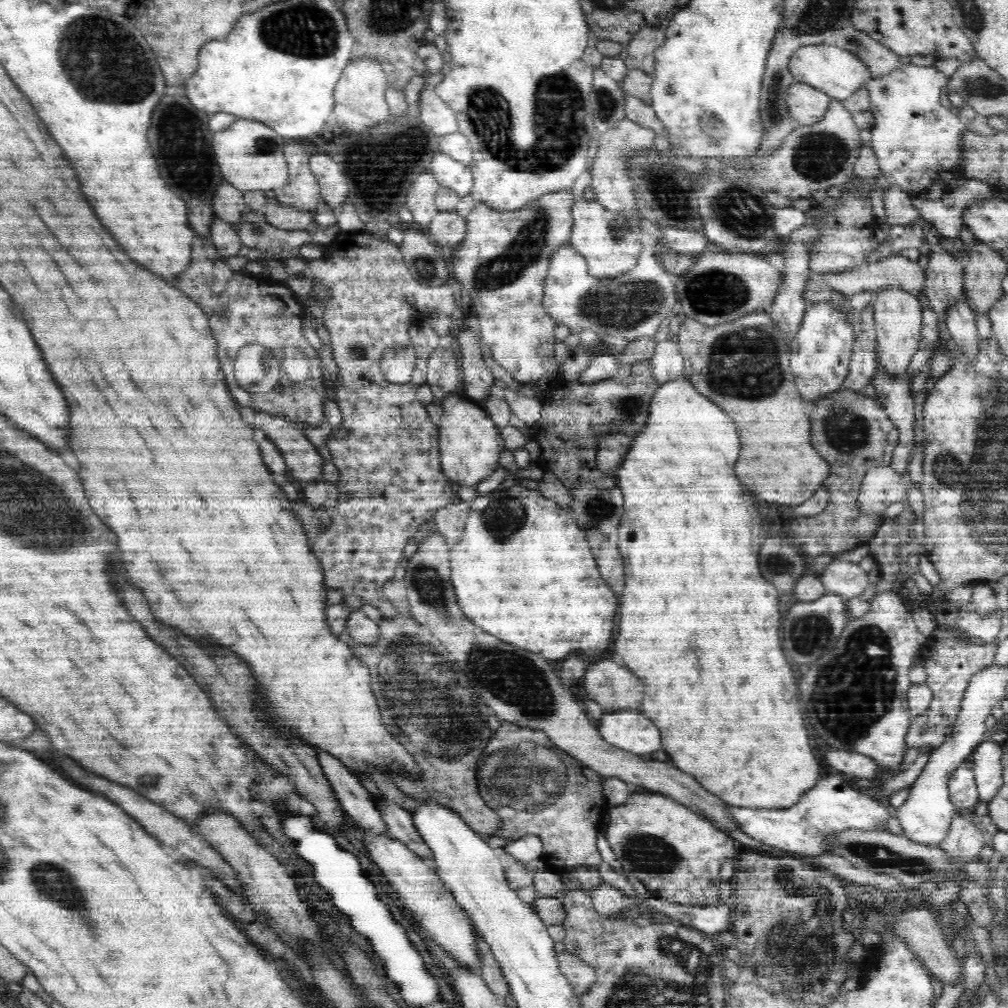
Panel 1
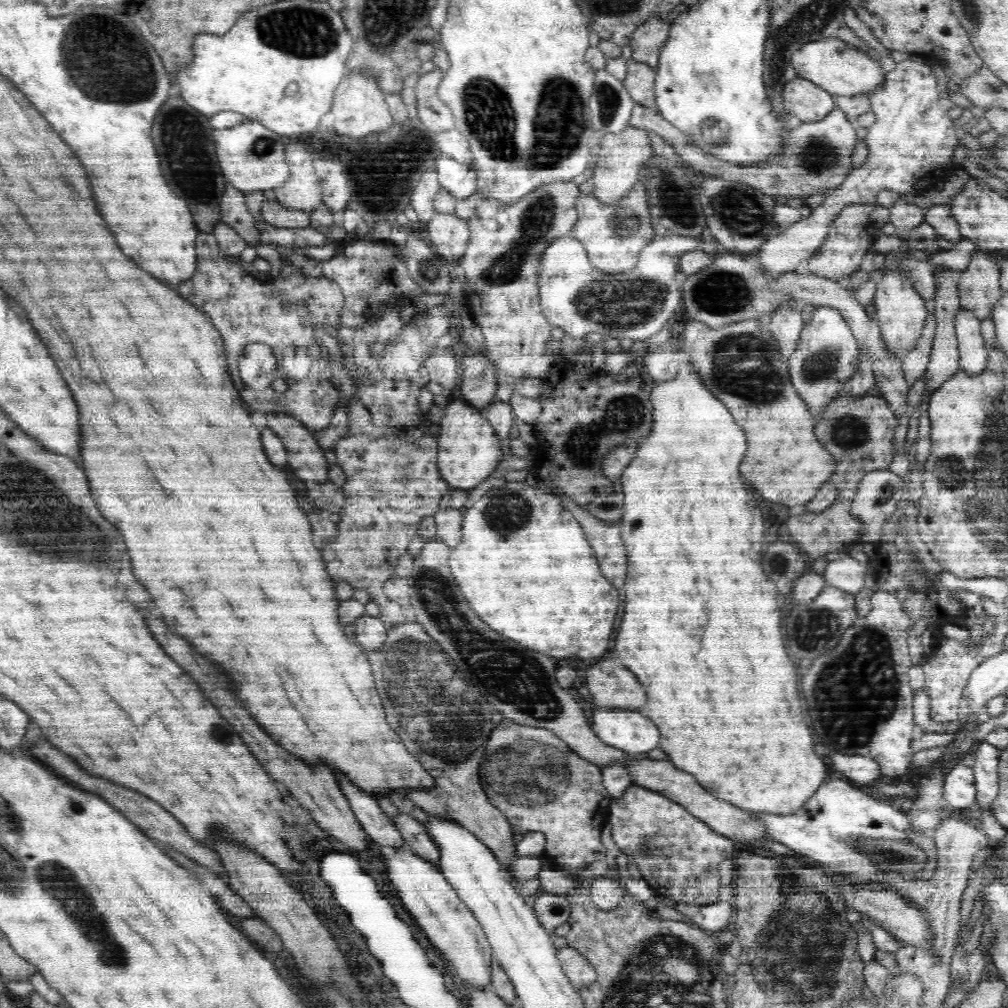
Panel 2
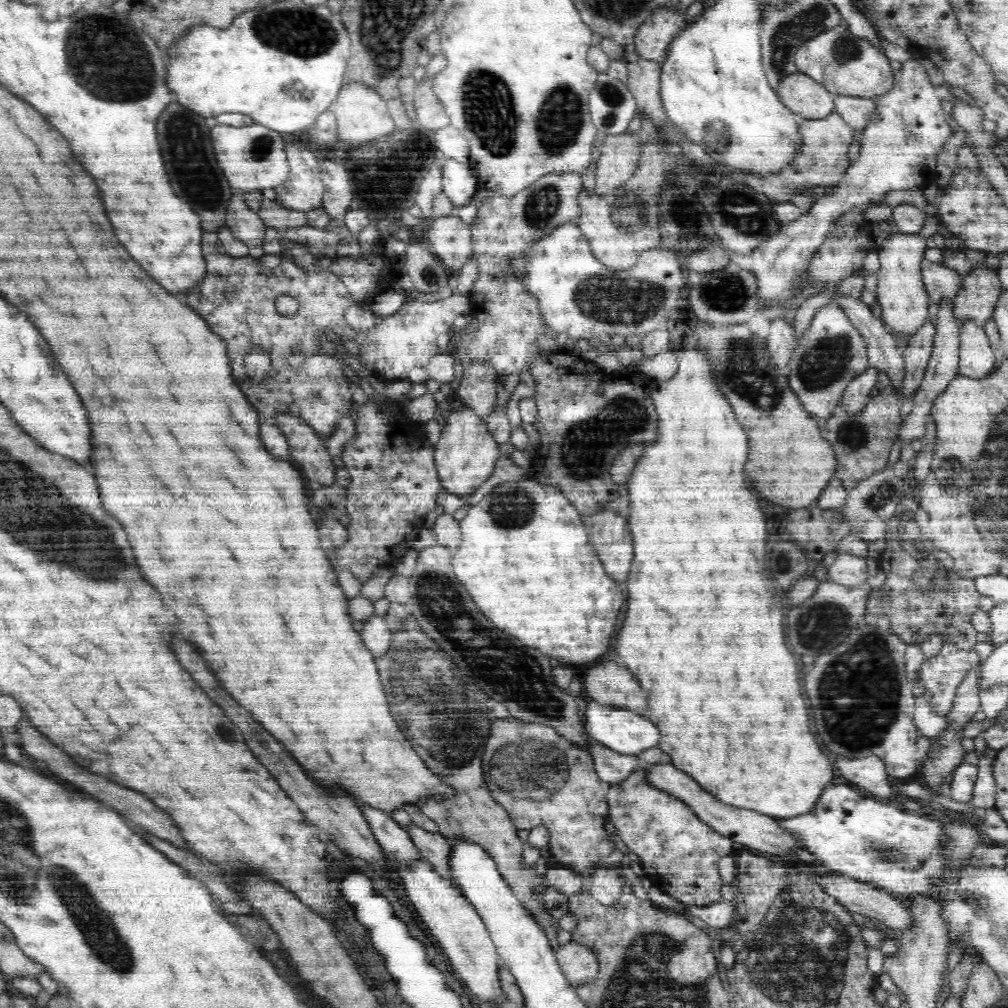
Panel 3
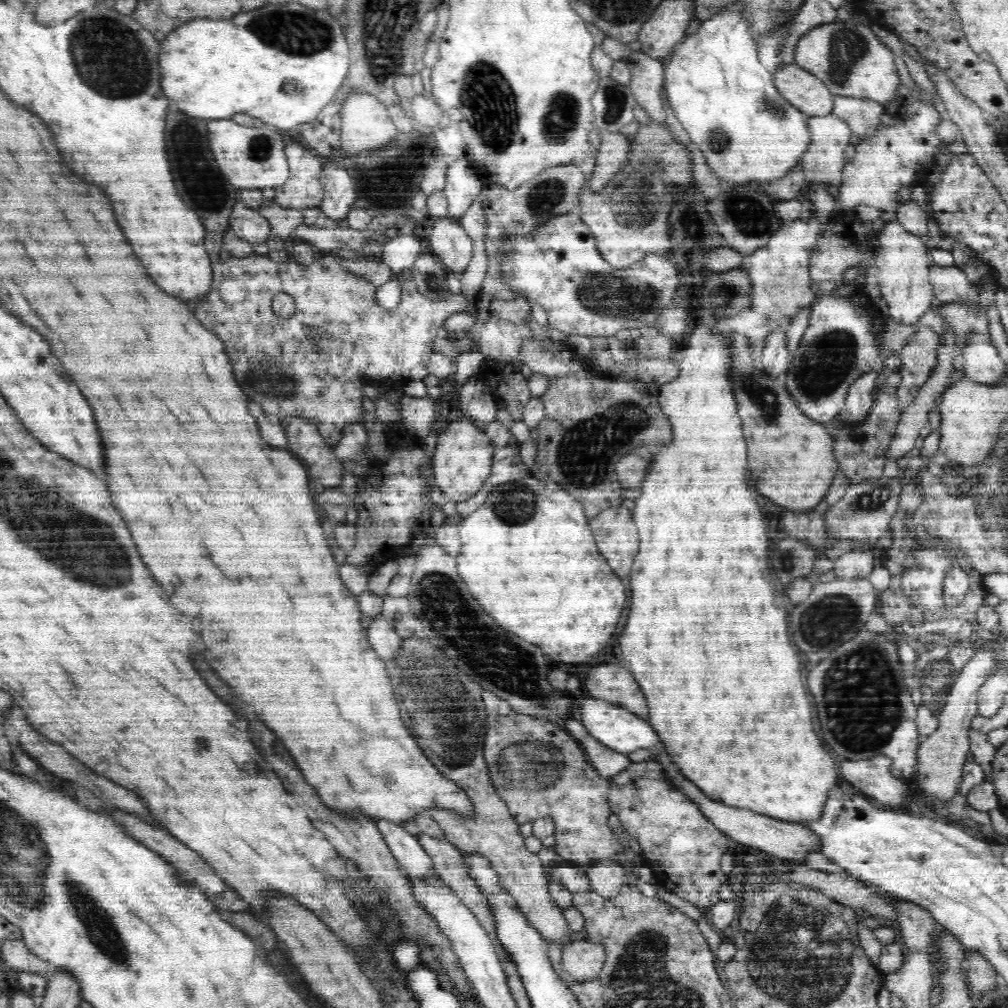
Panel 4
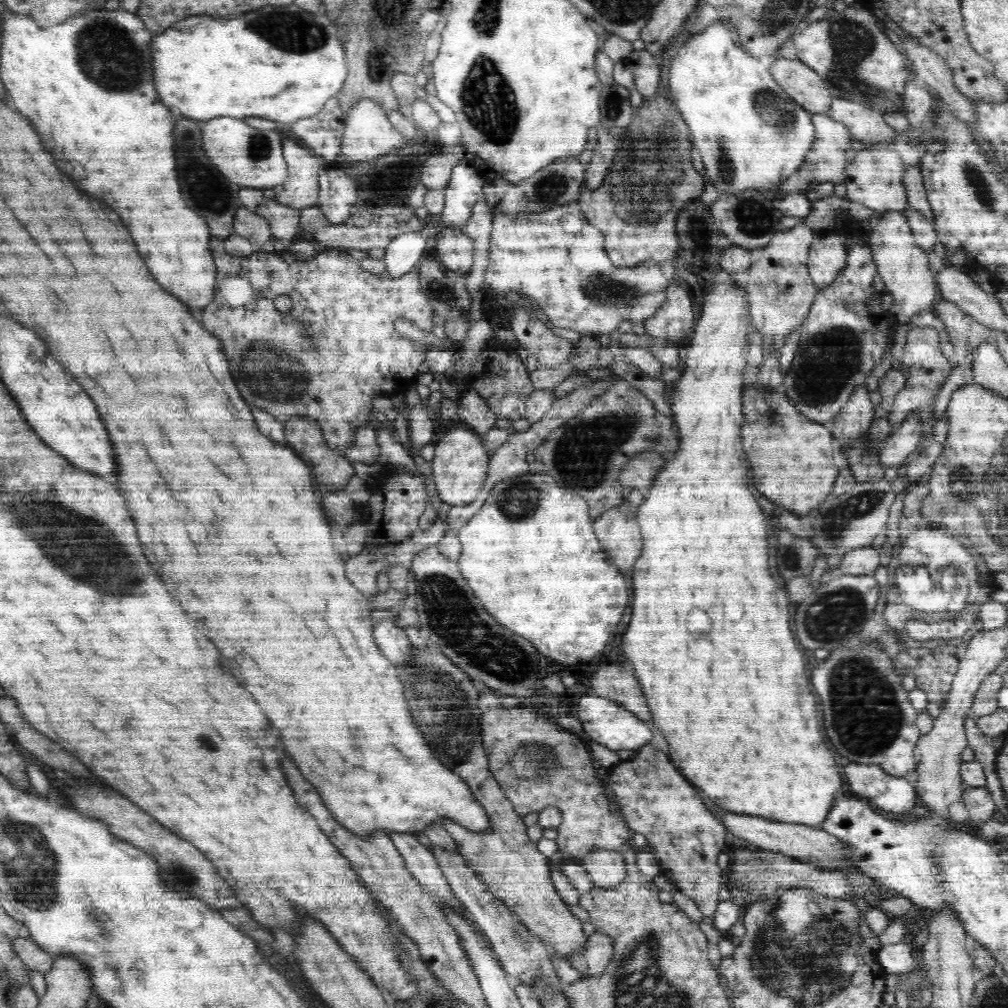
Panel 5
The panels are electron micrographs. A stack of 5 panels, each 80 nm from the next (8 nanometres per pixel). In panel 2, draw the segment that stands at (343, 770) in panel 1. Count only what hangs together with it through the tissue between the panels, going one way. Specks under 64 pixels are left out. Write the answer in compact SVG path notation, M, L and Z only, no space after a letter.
M334 774L344 791L345 799L349 801L357 820L360 821L361 827L366 829L366 834L380 846L392 846L394 849L404 847L405 842L402 835L376 800L347 782L347 778L342 777L342 774Z

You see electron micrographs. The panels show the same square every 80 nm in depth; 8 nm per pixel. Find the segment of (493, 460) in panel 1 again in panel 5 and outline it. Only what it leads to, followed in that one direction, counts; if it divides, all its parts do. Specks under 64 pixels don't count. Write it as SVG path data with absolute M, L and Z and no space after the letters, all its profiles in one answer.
M464 422L449 429L441 440L435 444L435 455L432 462L433 479L439 498L450 506L466 506L477 500L478 493L485 485L490 452L484 437L476 434Z

